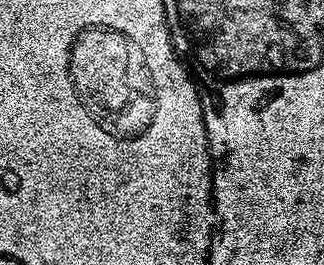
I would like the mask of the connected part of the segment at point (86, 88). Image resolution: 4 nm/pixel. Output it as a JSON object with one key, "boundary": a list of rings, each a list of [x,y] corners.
{"boundary":[[[118,28],[82,30],[71,49],[70,72],[80,102],[98,117],[103,129],[108,130],[114,138],[134,138],[153,120],[155,89],[151,83],[149,68],[145,64],[145,56],[141,56],[139,44],[129,40],[126,32]]]}

